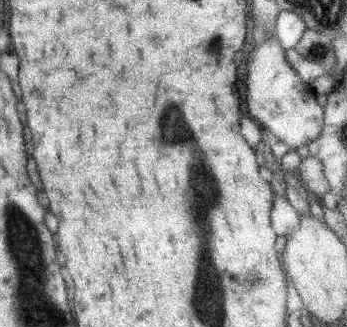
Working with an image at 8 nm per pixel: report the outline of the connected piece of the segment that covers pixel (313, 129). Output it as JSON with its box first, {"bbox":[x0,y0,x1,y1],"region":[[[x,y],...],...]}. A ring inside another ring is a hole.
{"bbox":[246,34,323,150],"region":[[[266,34],[262,43],[255,44],[247,60],[246,105],[258,127],[270,131],[273,142],[282,141],[288,149],[295,150],[318,137],[323,126],[323,107],[316,102],[310,85],[295,74],[283,51],[272,35]]]}

